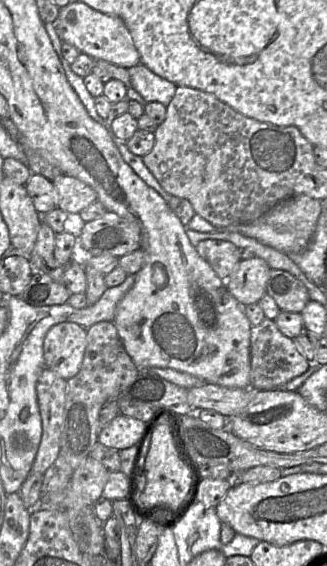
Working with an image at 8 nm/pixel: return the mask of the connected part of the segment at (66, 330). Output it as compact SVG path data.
M74 322L52 326L44 339L45 367L68 380L80 370L87 339L87 329Z

